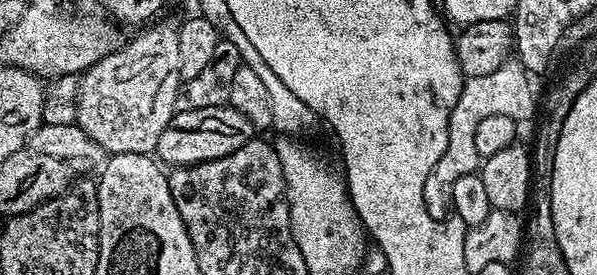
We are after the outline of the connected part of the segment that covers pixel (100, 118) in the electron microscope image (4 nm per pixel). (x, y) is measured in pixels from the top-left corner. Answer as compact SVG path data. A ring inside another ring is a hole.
M155 21L148 26L131 44L120 46L112 55L106 55L90 69L82 72L79 80L79 96L77 97L77 117L75 122L101 149L111 155L121 153L141 153L151 155L155 151L161 133L169 125L176 113L175 102L181 86L179 66L181 56L177 50L178 26L173 22L159 23Z

